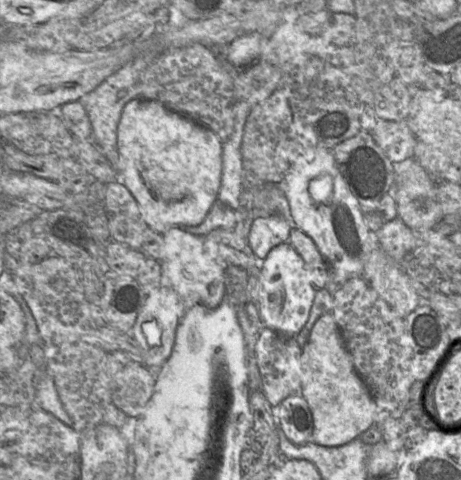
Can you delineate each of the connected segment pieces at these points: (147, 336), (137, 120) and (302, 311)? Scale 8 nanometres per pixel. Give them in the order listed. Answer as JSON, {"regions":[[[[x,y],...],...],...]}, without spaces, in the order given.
{"regions":[[[[160,285],[147,294],[133,327],[133,334],[141,348],[141,361],[151,370],[156,372],[171,355],[182,315],[183,300],[179,299],[171,285]]],[[[136,98],[127,102],[122,110],[117,148],[123,161],[119,178],[136,200],[148,227],[163,235],[173,227],[196,226],[205,219],[217,198],[222,179],[222,142],[212,130],[157,101]]],[[[289,241],[272,248],[261,261],[258,310],[264,326],[283,334],[297,335],[308,319],[315,292],[304,260]]]]}

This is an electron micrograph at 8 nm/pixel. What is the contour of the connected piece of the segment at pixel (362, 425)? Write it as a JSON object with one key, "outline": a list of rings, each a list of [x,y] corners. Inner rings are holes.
{"outline":[[[331,312],[313,324],[302,349],[300,393],[313,419],[311,441],[326,447],[344,445],[374,425],[376,405],[347,351],[340,329]]]}

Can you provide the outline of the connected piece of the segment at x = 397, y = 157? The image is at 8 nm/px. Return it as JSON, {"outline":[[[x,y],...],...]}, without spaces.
{"outline":[[[377,119],[371,133],[376,143],[394,164],[413,158],[416,139],[406,120]]]}

